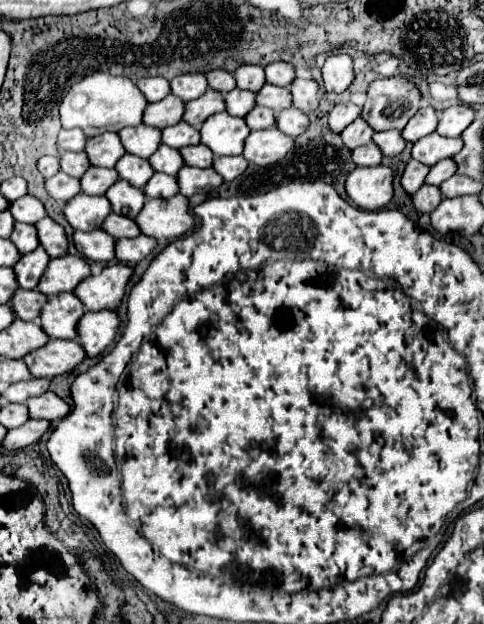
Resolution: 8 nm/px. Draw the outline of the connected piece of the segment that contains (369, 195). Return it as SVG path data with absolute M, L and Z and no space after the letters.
M385 165L357 167L345 181L347 195L361 209L381 209L393 197L393 171Z

